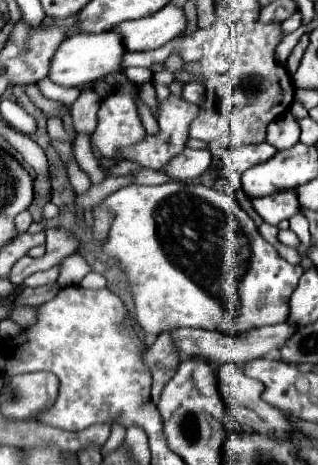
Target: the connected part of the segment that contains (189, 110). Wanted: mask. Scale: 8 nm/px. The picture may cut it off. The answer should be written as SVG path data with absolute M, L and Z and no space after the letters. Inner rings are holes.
M169 97L167 101L161 101L159 103L159 117L157 117L157 123L159 123L159 133L157 135L147 135L139 145L133 145L129 149L125 149L121 155L123 159L129 159L129 161L137 161L141 163L143 167L147 169L161 169L163 165L167 165L171 161L171 157L179 155L183 149L185 149L185 143L189 139L189 123L197 117L199 113L199 107L193 105L193 103L187 103L179 97Z

